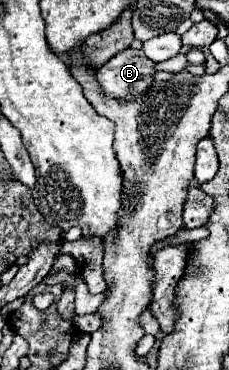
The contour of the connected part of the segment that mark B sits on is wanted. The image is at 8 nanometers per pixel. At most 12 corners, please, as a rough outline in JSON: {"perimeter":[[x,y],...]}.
{"perimeter":[[126,48],[98,68],[108,96],[130,100],[150,88],[154,62]]}

